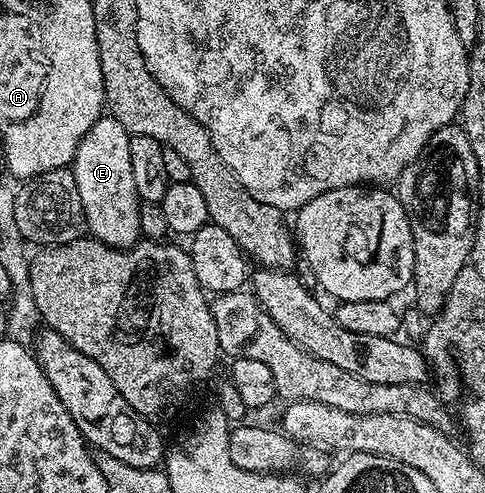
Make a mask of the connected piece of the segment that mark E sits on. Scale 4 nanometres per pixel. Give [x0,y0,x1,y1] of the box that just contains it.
[71,114,143,249]

